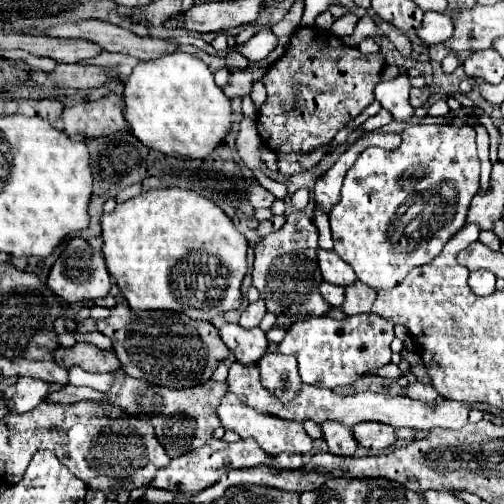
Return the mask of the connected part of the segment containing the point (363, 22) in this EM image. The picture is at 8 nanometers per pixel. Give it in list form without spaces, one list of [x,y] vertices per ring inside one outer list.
[[[364,15],[364,17],[358,21],[356,29],[354,29],[354,35],[358,37],[358,41],[362,41],[362,39],[366,39],[366,37],[370,37],[370,35],[376,35],[376,33],[378,33],[376,23],[374,23],[368,15]]]

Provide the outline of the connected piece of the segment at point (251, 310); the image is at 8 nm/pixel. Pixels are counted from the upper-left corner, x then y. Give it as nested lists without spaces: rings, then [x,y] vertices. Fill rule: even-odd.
[[[260,299],[260,301],[256,301],[256,303],[250,303],[244,311],[242,311],[242,317],[240,317],[240,327],[244,327],[244,329],[252,329],[252,327],[256,327],[260,321],[262,321],[262,317],[266,315],[266,305],[264,305],[264,301]]]

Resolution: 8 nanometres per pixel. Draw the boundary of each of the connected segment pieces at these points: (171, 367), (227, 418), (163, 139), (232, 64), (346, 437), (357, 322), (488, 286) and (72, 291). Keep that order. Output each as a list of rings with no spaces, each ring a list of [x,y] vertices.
[[[120,301],[110,311],[112,315],[96,325],[100,333],[112,339],[122,371],[130,377],[168,389],[186,389],[206,383],[218,363],[230,357],[228,347],[212,323],[194,321],[176,311],[140,311],[140,315],[134,315],[126,301]]]
[[[226,393],[222,397],[222,403],[218,407],[218,415],[220,415],[220,421],[222,421],[222,427],[224,429],[230,429],[230,431],[236,431],[242,439],[256,439],[256,443],[266,451],[266,455],[270,457],[276,457],[284,451],[290,451],[290,453],[300,453],[300,455],[306,455],[310,453],[312,449],[312,437],[304,431],[304,427],[296,421],[286,421],[286,419],[276,419],[272,415],[262,415],[262,413],[256,413],[254,409],[250,409],[248,405],[244,405],[236,395],[230,395]]]
[[[184,51],[136,65],[124,85],[124,101],[132,133],[146,147],[172,157],[206,159],[232,127],[230,99],[214,83],[206,63]]]
[[[228,53],[226,55],[226,67],[228,69],[246,69],[248,63],[250,61],[244,55],[240,55],[240,53]]]
[[[328,421],[328,423],[322,425],[322,431],[324,431],[324,439],[326,439],[328,447],[330,447],[330,453],[336,453],[336,455],[354,455],[358,443],[352,437],[350,427],[344,427],[340,423]]]
[[[360,313],[342,321],[332,317],[312,317],[308,321],[294,323],[278,343],[278,351],[298,359],[302,383],[336,389],[354,385],[356,379],[366,375],[376,375],[382,365],[388,365],[392,357],[392,339],[394,325],[376,313]]]
[[[480,269],[480,271],[470,273],[468,285],[470,285],[474,295],[486,297],[486,295],[492,295],[496,291],[496,277],[494,277],[494,273],[490,273],[486,269]]]
[[[76,237],[72,239],[66,249],[62,251],[62,255],[56,259],[50,275],[48,275],[48,287],[68,305],[72,303],[82,303],[82,301],[96,301],[102,299],[110,293],[112,281],[110,281],[110,273],[106,269],[104,257],[100,251],[92,249],[84,239]]]

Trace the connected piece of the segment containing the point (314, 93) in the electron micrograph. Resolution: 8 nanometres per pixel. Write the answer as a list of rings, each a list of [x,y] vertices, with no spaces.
[[[300,29],[292,35],[288,53],[270,65],[264,75],[264,85],[268,91],[268,99],[258,113],[258,133],[274,153],[312,153],[334,139],[338,129],[356,119],[372,101],[374,87],[380,83],[382,69],[386,65],[386,57],[382,53],[362,55],[356,47],[348,47],[342,39],[330,35],[322,29]]]

